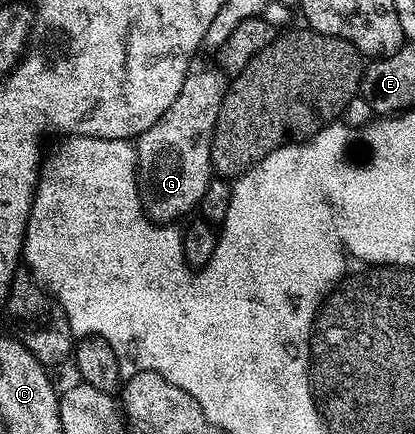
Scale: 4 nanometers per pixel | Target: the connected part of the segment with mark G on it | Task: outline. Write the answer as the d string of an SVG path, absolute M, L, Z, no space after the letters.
M217 69L191 70L168 109L136 140L136 174L142 210L155 224L170 225L201 204L212 178L210 146L214 126L228 86L227 76Z

